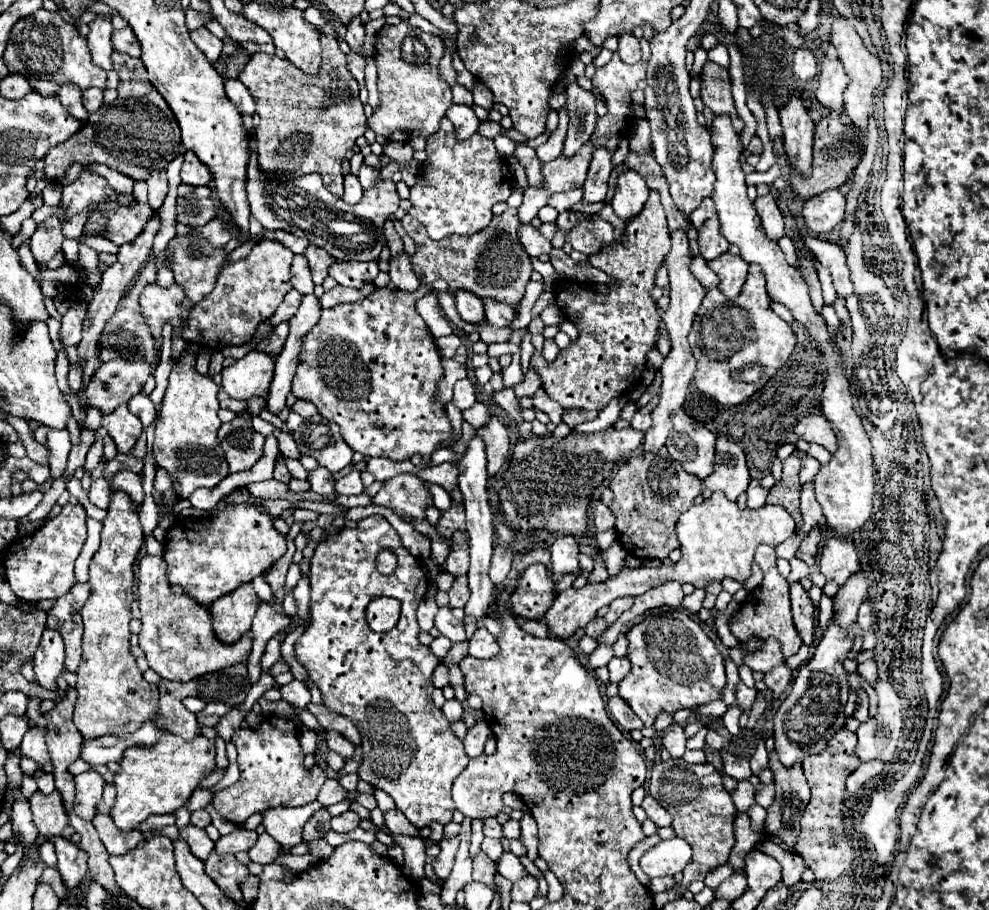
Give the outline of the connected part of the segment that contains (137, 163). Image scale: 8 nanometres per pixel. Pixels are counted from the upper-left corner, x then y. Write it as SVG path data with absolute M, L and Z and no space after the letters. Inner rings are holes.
M149 92L149 96L133 100L117 98L113 104L105 104L95 114L91 114L89 122L69 140L45 154L45 176L51 182L61 182L71 164L79 162L81 166L87 166L91 162L99 162L117 172L123 172L133 180L147 180L149 172L165 170L167 164L183 150L179 124L163 96Z

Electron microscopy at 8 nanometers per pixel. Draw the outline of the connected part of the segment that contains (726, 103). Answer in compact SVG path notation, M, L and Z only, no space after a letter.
M707 60L699 74L699 82L701 82L703 104L711 108L715 116L729 116L737 132L741 132L745 128L745 122L737 116L737 110L735 110L731 84L729 84L729 70Z

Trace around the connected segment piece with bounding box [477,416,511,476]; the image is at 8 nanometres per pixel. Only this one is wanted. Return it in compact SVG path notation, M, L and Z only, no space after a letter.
M491 416L487 424L477 428L477 434L485 442L485 448L487 448L485 450L487 452L487 472L489 476L495 476L497 470L509 460L511 442L509 442L507 428L499 422L497 416Z

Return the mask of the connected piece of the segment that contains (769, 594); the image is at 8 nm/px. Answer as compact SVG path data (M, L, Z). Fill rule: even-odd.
M761 544L755 552L755 562L761 566L763 570L763 584L757 586L755 590L751 590L745 598L745 602L741 604L737 616L731 620L729 630L733 632L733 636L737 640L745 640L745 636L761 636L765 638L777 638L781 642L781 652L786 658L793 656L799 648L801 648L801 640L799 634L795 630L793 618L791 618L791 604L789 604L789 582L779 574L777 570L777 562L775 562L775 552L771 546Z

